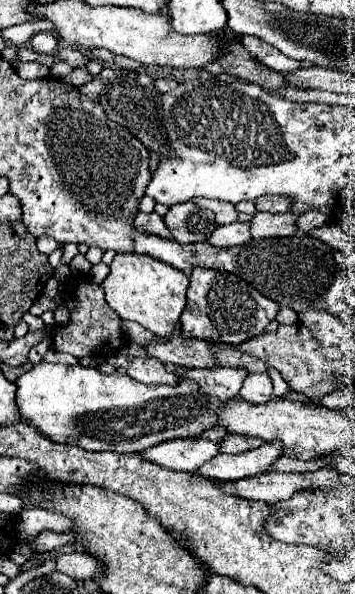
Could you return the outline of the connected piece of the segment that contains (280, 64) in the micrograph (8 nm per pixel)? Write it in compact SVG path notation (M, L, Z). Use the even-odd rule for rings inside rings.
M241 36L241 44L261 62L265 64L267 68L275 70L275 72L281 72L281 74L287 74L287 72L295 72L299 68L305 68L309 66L309 62L297 62L293 58L287 58L285 54L281 54L275 46L267 44L265 40L257 38L257 36Z

